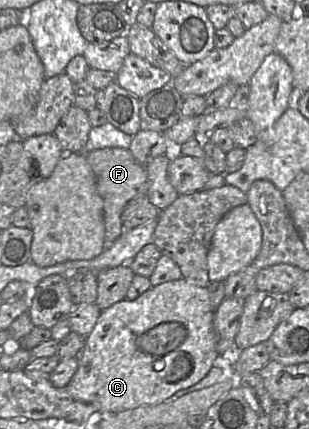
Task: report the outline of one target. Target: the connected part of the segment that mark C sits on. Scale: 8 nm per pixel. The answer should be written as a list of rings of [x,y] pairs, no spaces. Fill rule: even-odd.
[[[184,278],[153,286],[134,300],[125,298],[102,310],[78,355],[78,369],[66,386],[68,393],[74,399],[92,405],[100,412],[119,412],[171,401],[176,392],[203,379],[219,356],[218,335],[213,323],[215,310],[208,288],[193,285]],[[172,351],[184,351],[189,354],[193,360],[193,370],[185,379],[168,383],[164,379],[168,373],[165,356]]]

